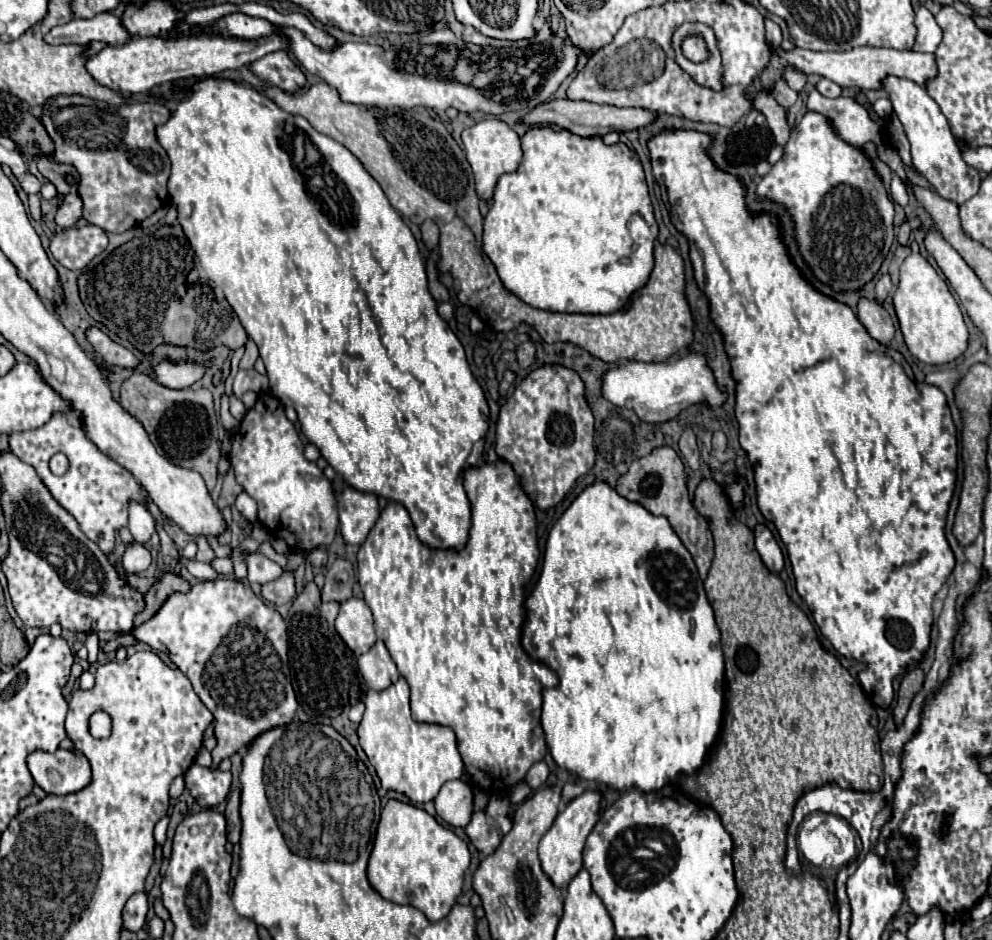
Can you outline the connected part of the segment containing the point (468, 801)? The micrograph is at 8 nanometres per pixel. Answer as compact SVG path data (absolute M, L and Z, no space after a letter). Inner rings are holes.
M464 780L446 782L434 798L438 816L450 824L464 828L472 814L472 790Z

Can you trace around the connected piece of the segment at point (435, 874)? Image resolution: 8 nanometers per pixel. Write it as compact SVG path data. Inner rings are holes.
M388 800L382 808L374 848L368 860L368 880L382 898L410 904L430 922L438 922L456 904L468 866L468 844L426 810L400 800Z

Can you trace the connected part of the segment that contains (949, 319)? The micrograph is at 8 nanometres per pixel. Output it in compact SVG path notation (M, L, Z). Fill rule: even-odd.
M913 241L910 248L912 254L900 266L900 284L894 292L894 308L900 322L900 330L904 334L904 342L910 354L924 364L938 366L952 362L968 348L968 326L946 282L936 274L928 260L920 256L918 244Z

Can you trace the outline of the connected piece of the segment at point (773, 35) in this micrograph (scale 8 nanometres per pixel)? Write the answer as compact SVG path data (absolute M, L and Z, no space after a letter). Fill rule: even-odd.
M766 20L766 40L768 40L768 44L770 44L772 48L780 46L780 42L782 42L780 26L778 26L776 22L772 22L772 20Z

